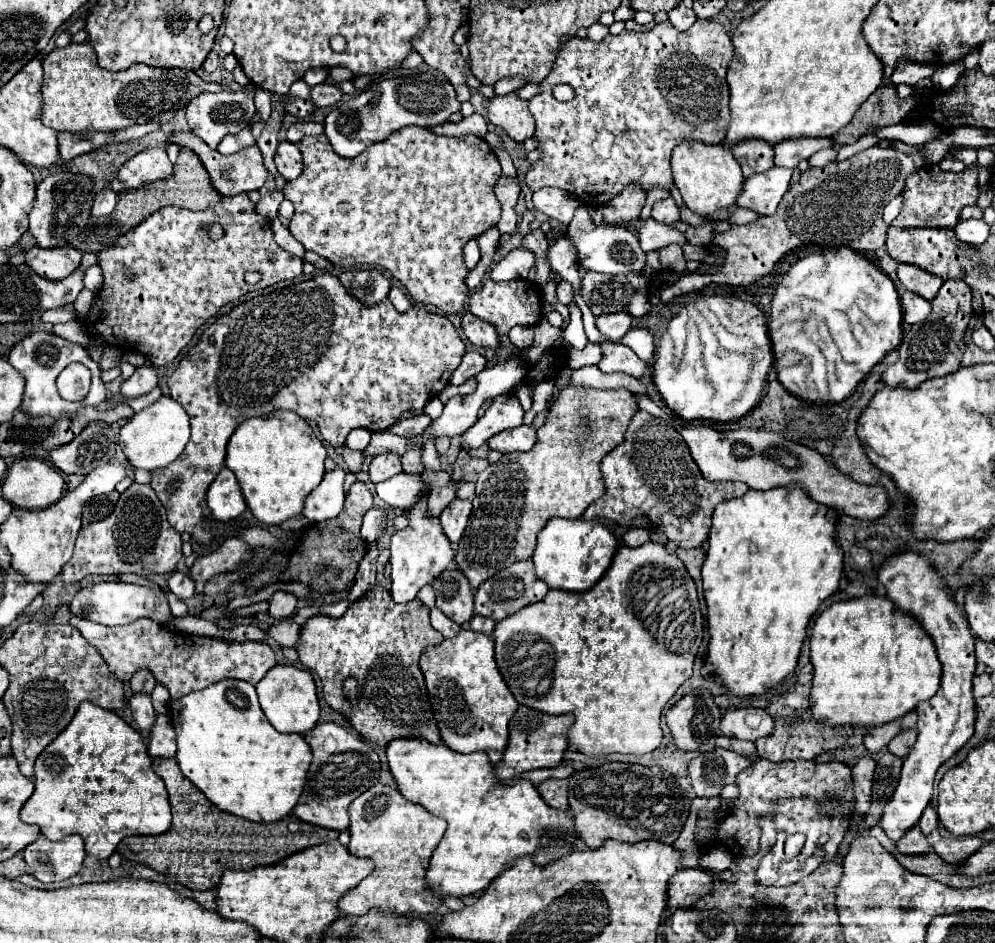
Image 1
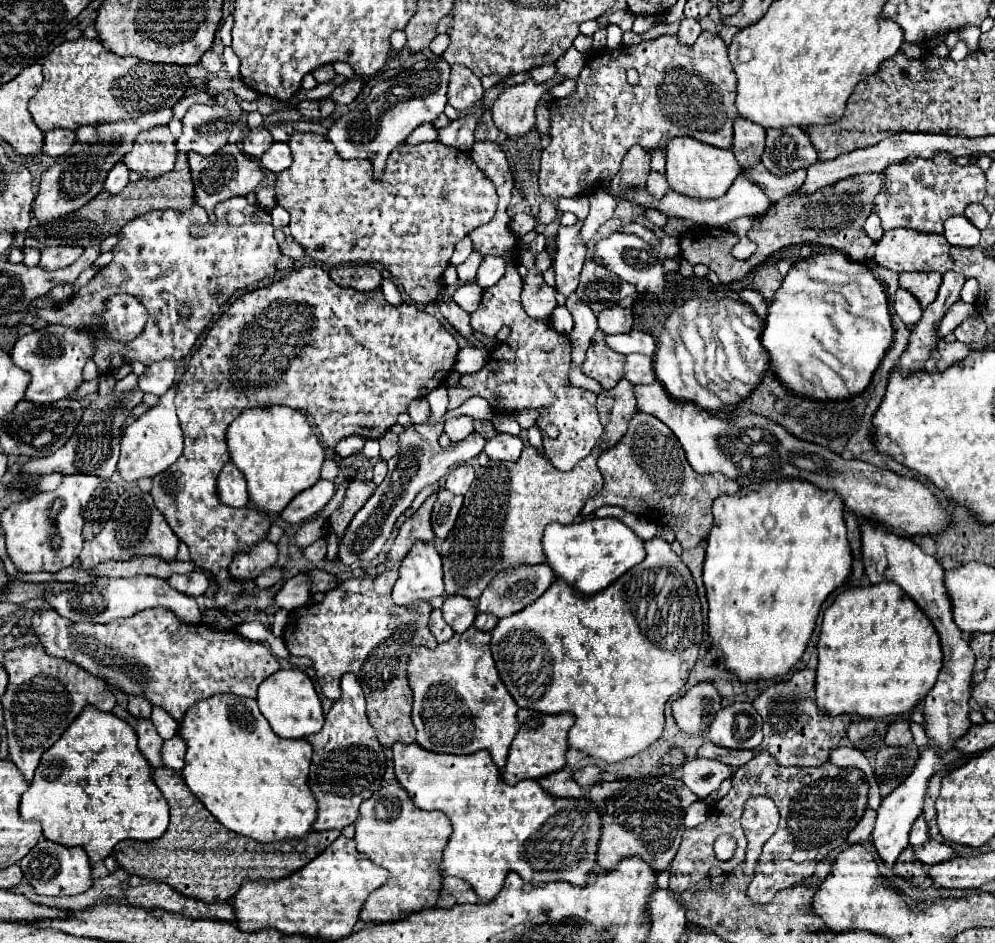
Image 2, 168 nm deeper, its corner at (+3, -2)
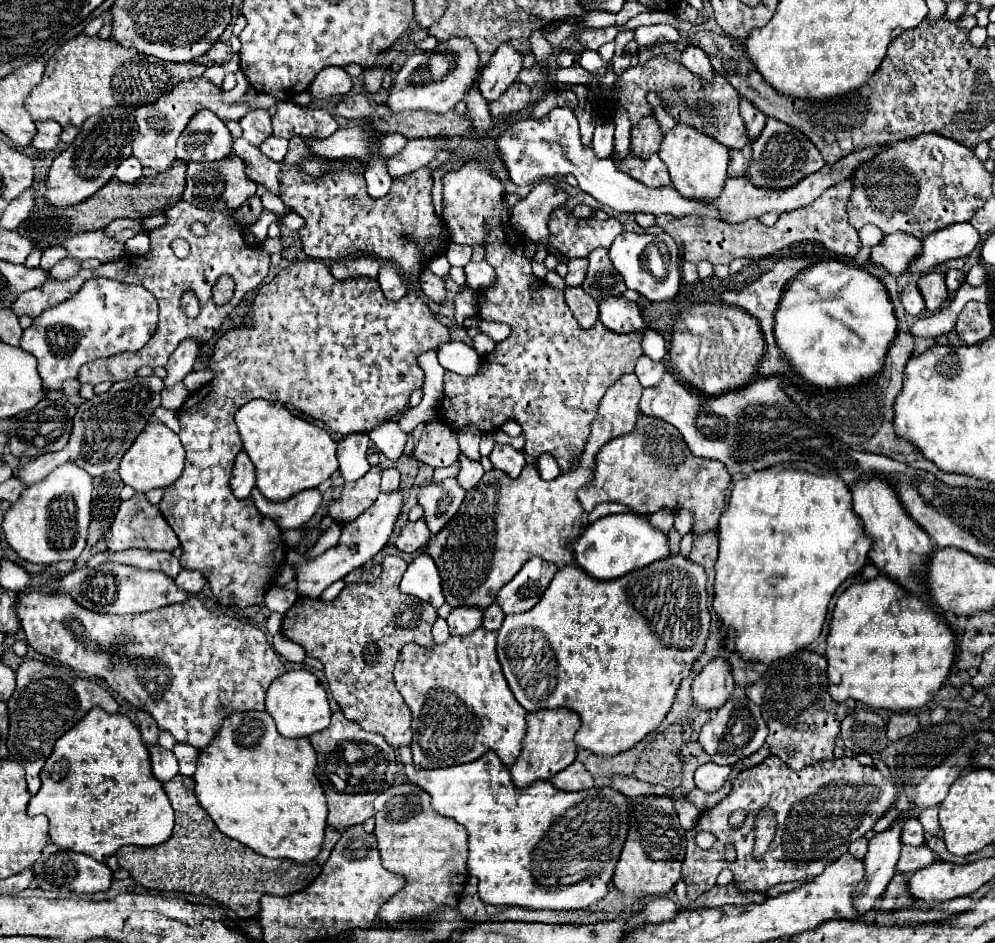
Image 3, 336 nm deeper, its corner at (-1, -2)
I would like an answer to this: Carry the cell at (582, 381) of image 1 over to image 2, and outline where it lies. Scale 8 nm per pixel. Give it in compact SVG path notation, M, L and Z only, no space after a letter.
M654 381L652 385L636 385L634 395L638 401L638 411L658 417L672 429L686 451L688 463L698 473L724 473L742 487L784 477L806 479L820 489L838 491L844 505L848 505L858 517L868 517L890 527L892 531L908 533L912 537L940 535L940 531L952 523L952 515L916 477L898 475L890 469L880 469L860 459L846 459L828 447L794 437L764 415L746 413L736 415L734 419L720 419L718 415L708 415L708 411L696 407L694 403L674 401L660 381Z

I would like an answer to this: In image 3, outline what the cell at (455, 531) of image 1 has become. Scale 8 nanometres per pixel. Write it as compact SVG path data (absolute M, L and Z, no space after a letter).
M456 479L428 483L420 487L418 503L424 507L424 517L432 535L436 535L436 531L442 531L444 525L452 519L452 515L464 501L464 493L466 491L458 485Z

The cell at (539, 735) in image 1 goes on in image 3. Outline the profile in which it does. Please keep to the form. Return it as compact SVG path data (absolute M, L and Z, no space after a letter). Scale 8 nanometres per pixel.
M542 709L526 715L526 735L522 739L522 751L516 763L510 767L510 775L516 787L524 789L538 779L550 779L558 771L566 769L576 759L576 743L574 733L580 727L580 717L570 709Z

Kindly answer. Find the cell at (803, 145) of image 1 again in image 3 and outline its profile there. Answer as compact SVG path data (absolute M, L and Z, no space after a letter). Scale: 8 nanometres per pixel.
M770 117L762 135L752 143L752 165L748 169L748 179L760 187L784 189L822 167L824 159L820 151L814 147L814 143L808 141L808 137L804 137L794 127L788 127L786 123Z

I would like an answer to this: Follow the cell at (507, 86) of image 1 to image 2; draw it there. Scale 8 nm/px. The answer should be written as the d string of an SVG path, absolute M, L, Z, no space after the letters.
M540 65L534 71L530 71L530 75L536 83L546 83L556 75L556 65Z

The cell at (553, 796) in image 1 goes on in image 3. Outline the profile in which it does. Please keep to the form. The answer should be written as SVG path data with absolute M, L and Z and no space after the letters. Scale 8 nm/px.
M574 761L570 767L554 775L550 781L556 789L562 789L562 791L584 791L594 787L592 775L586 771L586 767L580 761Z

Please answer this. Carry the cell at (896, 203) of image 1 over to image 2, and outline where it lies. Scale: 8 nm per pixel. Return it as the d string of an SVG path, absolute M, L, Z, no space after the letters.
M870 215L870 217L866 219L866 223L864 223L864 233L866 233L874 243L880 241L880 237L884 235L884 229L882 229L880 219L878 219L876 215Z

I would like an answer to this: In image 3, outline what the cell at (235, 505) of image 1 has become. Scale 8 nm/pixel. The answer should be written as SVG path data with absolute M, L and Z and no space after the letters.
M238 453L236 461L234 461L234 471L232 471L232 491L238 499L248 499L252 489L256 487L256 473L254 473L254 465L248 459L246 453Z

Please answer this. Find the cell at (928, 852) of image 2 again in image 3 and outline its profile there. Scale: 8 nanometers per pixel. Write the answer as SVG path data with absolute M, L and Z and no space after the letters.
M904 845L900 861L896 865L896 871L900 871L900 873L916 873L918 869L928 867L934 861L936 861L936 855L926 845L922 845L922 847L908 847L908 845Z

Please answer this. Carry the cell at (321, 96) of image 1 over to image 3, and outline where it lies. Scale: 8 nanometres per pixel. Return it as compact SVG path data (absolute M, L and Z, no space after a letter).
M376 65L364 71L364 81L362 81L362 85L364 85L364 91L366 91L366 93L376 93L376 91L380 89L384 71L386 71L384 67L376 67Z

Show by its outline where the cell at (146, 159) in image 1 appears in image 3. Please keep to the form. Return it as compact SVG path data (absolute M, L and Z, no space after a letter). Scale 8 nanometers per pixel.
M196 77L196 79L190 79L190 81L182 81L178 83L172 93L160 97L158 101L146 105L146 107L138 107L134 111L136 115L136 123L138 123L138 135L132 143L132 149L134 149L134 157L148 169L156 171L156 173L162 173L162 171L168 171L174 161L176 161L176 141L180 137L180 133L184 131L184 127L188 125L188 119L200 111L200 109L212 109L222 121L240 121L248 109L268 109L272 107L276 101L270 97L270 95L264 95L260 93L254 101L244 101L240 99L238 103L234 105L228 105L228 103L222 103L220 97L218 97L220 89L214 87L210 81L202 79L202 77Z

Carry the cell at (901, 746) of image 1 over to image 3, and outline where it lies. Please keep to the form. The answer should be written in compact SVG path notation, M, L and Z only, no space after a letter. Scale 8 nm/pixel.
M892 713L890 721L886 725L886 731L888 731L886 735L888 735L888 739L896 741L900 737L908 737L908 735L916 733L918 729L920 729L920 725L918 725L918 719L914 713Z

